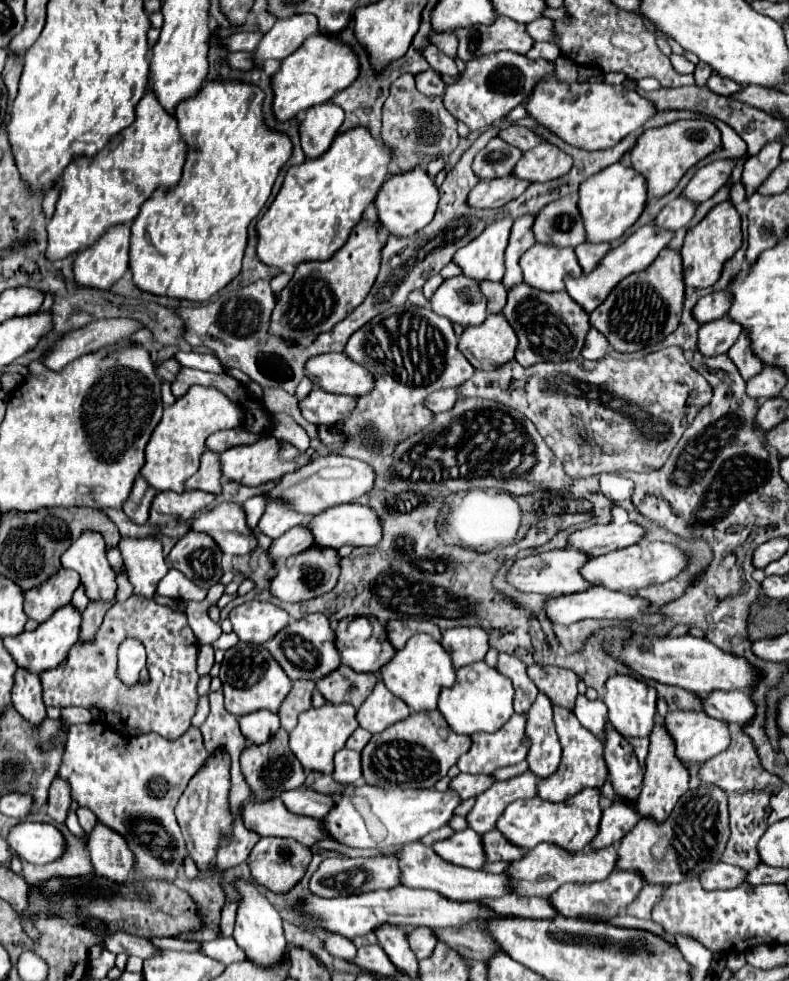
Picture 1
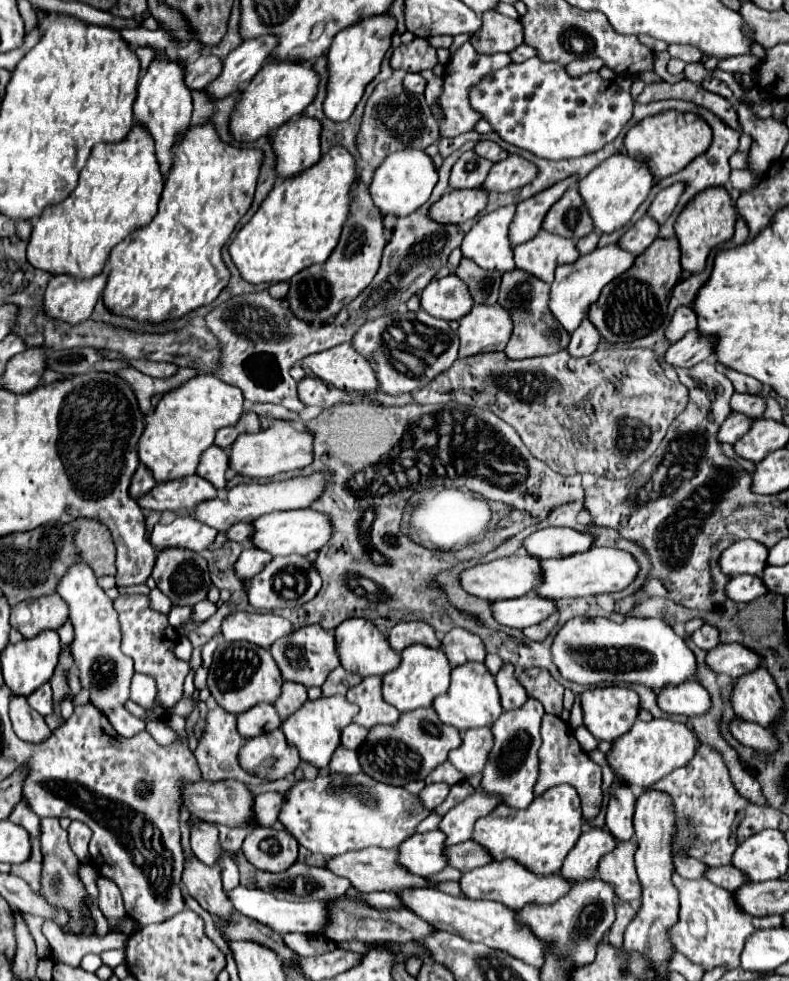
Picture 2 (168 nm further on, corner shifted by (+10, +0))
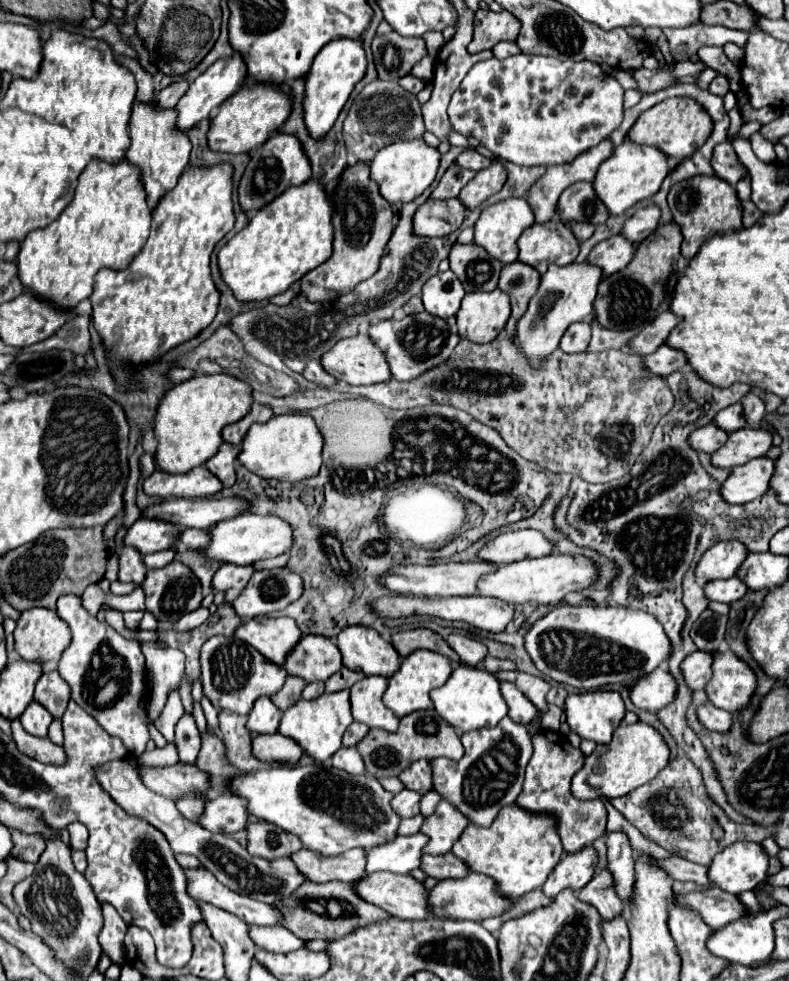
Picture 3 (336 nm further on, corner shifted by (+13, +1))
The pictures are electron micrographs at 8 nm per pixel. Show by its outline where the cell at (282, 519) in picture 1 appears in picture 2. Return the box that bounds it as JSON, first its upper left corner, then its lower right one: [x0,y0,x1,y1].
[225,522,251,542]

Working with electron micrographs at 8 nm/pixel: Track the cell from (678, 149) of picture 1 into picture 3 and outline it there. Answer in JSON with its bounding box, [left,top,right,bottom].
[628,97,712,161]

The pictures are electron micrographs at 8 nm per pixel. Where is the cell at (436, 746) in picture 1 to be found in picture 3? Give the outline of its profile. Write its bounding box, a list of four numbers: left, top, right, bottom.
[356,709,464,779]

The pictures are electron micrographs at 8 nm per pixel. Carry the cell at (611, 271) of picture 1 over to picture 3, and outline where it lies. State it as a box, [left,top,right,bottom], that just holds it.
[514,261,602,365]

